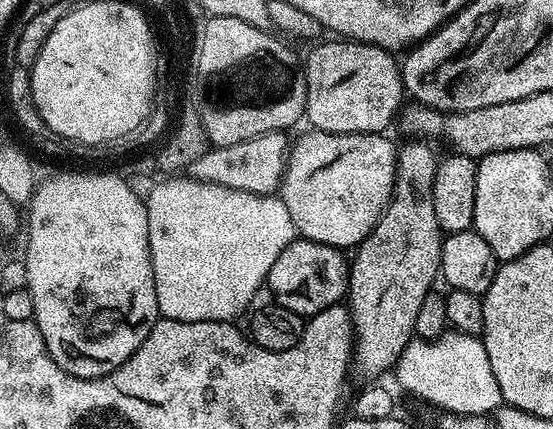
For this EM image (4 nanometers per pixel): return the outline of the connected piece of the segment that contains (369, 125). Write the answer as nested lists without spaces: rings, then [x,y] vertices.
[[[348,39],[322,40],[314,44],[313,49],[303,61],[305,71],[304,120],[314,129],[322,129],[328,133],[380,133],[393,121],[397,108],[401,105],[401,97],[406,96],[405,82],[401,80],[401,67],[390,50],[380,49],[377,45],[365,45],[362,41]]]

